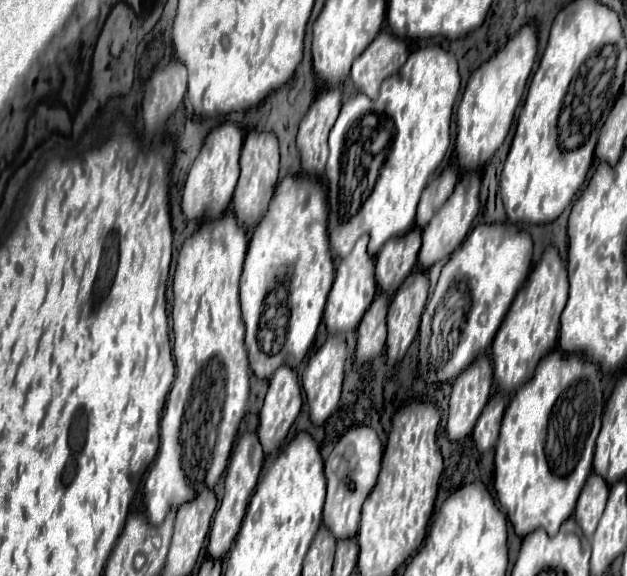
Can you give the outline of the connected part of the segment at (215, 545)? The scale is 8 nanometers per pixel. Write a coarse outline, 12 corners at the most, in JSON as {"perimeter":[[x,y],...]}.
{"perimeter":[[254,431],[240,433],[226,465],[210,557],[234,543],[256,487],[264,451]]}

